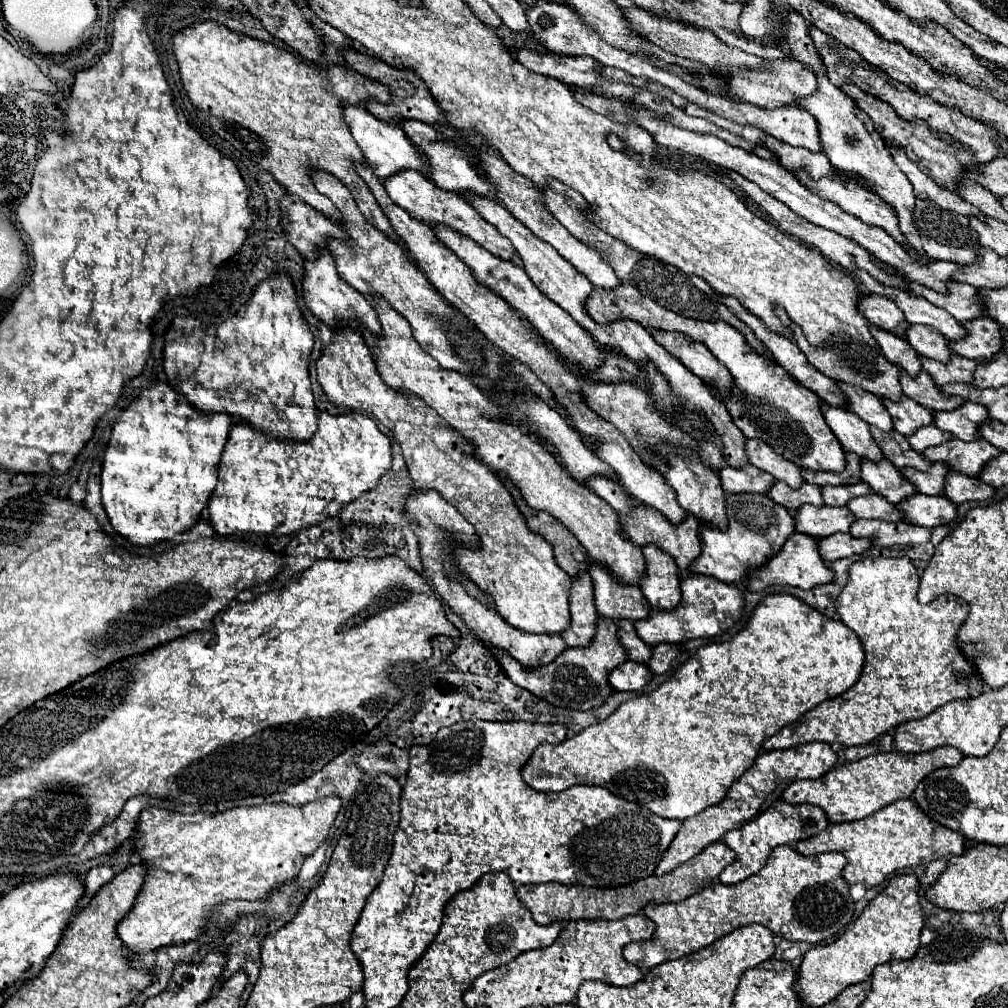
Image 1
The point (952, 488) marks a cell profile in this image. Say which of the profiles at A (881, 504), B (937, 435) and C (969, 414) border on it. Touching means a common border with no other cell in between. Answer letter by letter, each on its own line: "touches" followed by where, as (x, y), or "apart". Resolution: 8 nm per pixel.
A: apart
B: apart
C: apart

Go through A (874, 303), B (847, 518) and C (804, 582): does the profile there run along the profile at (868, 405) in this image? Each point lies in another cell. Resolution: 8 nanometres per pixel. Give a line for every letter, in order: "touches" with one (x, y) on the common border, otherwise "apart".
A: apart
B: apart
C: apart

